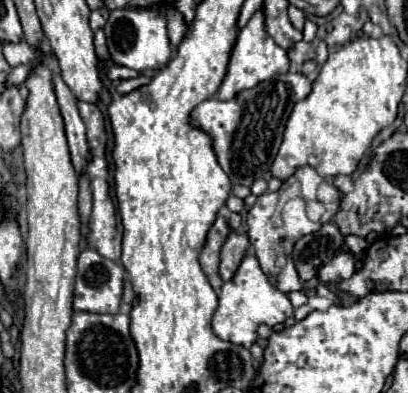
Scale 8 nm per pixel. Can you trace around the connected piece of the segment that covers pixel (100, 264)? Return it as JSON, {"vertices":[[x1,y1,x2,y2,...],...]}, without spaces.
{"vertices":[[83,249,77,259,77,281,75,281,75,311,89,313,117,313,123,295,123,273,125,269,115,261,99,255,97,251]]}

